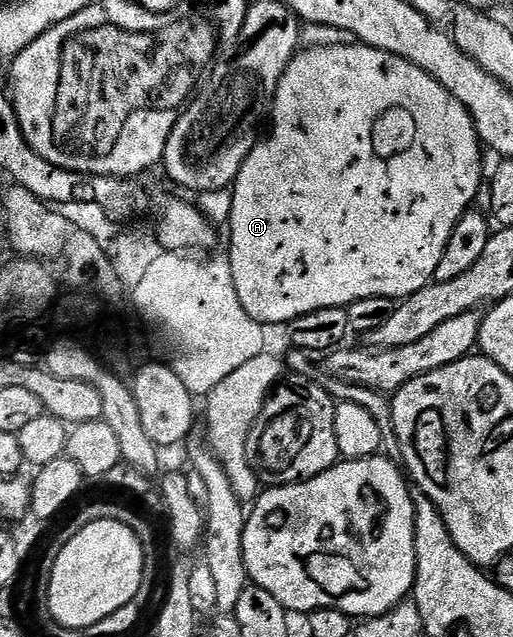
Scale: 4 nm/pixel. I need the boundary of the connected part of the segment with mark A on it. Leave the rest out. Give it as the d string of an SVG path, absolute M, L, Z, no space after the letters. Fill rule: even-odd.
M353 46L357 47L313 47L310 51L298 50L293 60L289 62L289 68L283 73L280 81L277 82L277 94L271 100L273 132L270 133L269 139L262 138L249 152L249 156L245 158L239 169L237 180L231 185L233 204L229 207L229 251L227 250L227 258L231 265L231 277L235 281L235 293L239 293L239 301L243 305L243 309L247 309L247 313L256 323L287 325L293 319L303 317L307 313L315 313L315 309L348 308L349 304L355 301L363 301L363 297L387 297L394 301L400 301L409 298L410 295L419 293L419 289L423 289L428 283L434 282L435 269L439 269L439 261L443 261L443 253L447 249L445 229L451 229L447 225L456 225L465 216L465 213L459 213L451 207L462 207L465 211L470 210L474 206L473 198L476 197L477 190L481 187L481 151L483 152L483 144L477 138L477 130L473 124L473 119L467 113L467 109L463 105L459 105L459 101L455 101L455 97L451 97L451 93L447 93L447 89L443 89L443 85L439 85L439 81L435 81L427 73L423 73L423 69L411 65L403 57L381 51L378 47Z

